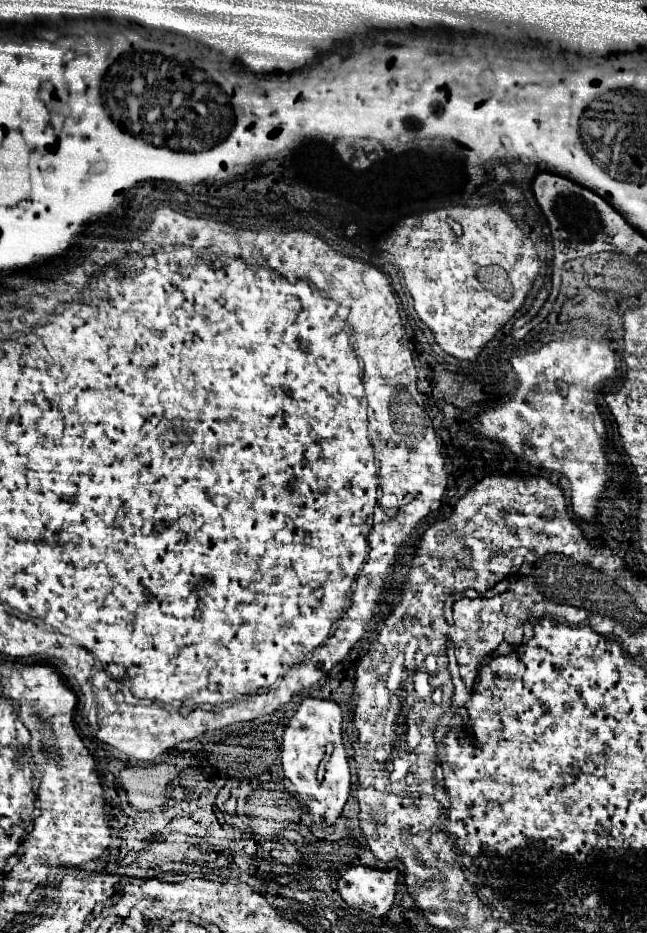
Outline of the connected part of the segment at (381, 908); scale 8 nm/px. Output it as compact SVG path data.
M366 865L350 867L338 881L342 899L370 915L384 915L394 903L398 869L374 869Z

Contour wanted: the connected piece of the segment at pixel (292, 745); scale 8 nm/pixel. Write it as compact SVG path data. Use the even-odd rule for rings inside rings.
M304 699L284 731L282 769L296 787L300 803L312 813L314 823L334 825L350 793L350 765L342 737L342 707L326 699Z

